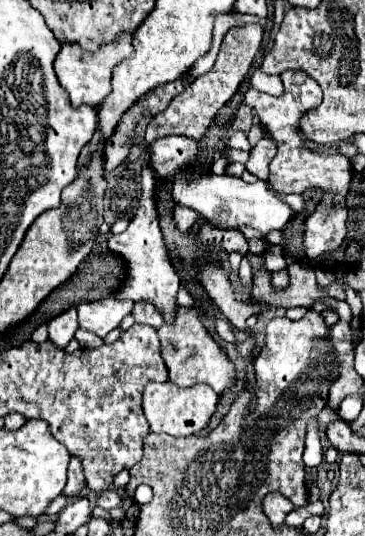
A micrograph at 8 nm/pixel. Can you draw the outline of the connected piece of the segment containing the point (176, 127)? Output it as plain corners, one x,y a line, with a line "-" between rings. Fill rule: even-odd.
244,24
242,27
230,28
222,40
222,46
220,46
220,52
218,52
218,58
212,70
204,74
204,78
196,78
182,94
172,98
172,102
168,104
164,112
152,118
152,122
146,128
146,146
150,146
150,142
158,138
166,138
172,134
188,134
188,138
202,140
212,120
216,118
218,110
234,96
240,82
248,74
260,50
262,36
264,36
264,28
260,24

